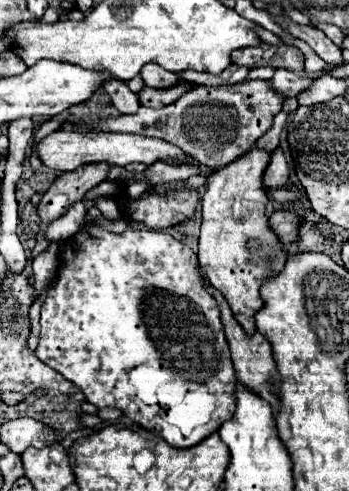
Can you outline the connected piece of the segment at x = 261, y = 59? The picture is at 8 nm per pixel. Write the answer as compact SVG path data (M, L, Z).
M261 42L255 48L241 48L235 50L231 54L231 62L237 66L245 66L245 68L259 68L259 66L271 66L271 68L285 68L285 70L293 70L301 76L307 78L317 78L319 74L307 74L303 70L303 54L301 50L297 50L295 46L289 44L265 44Z

